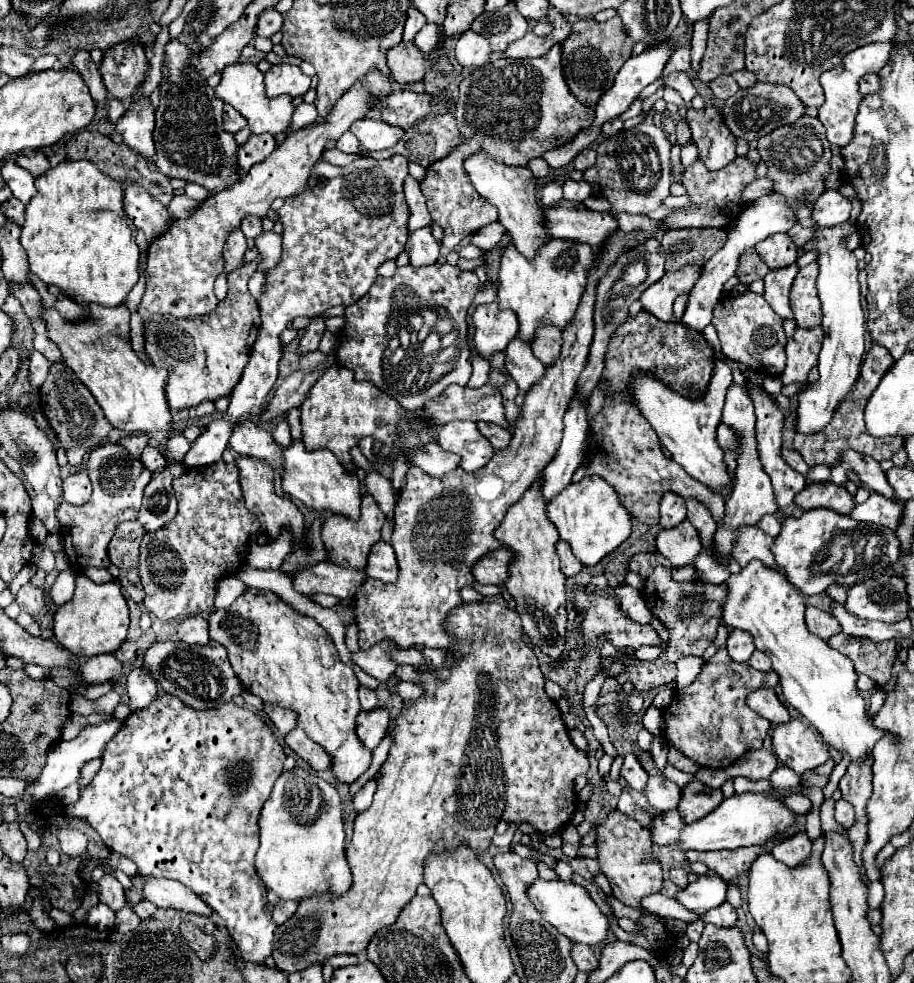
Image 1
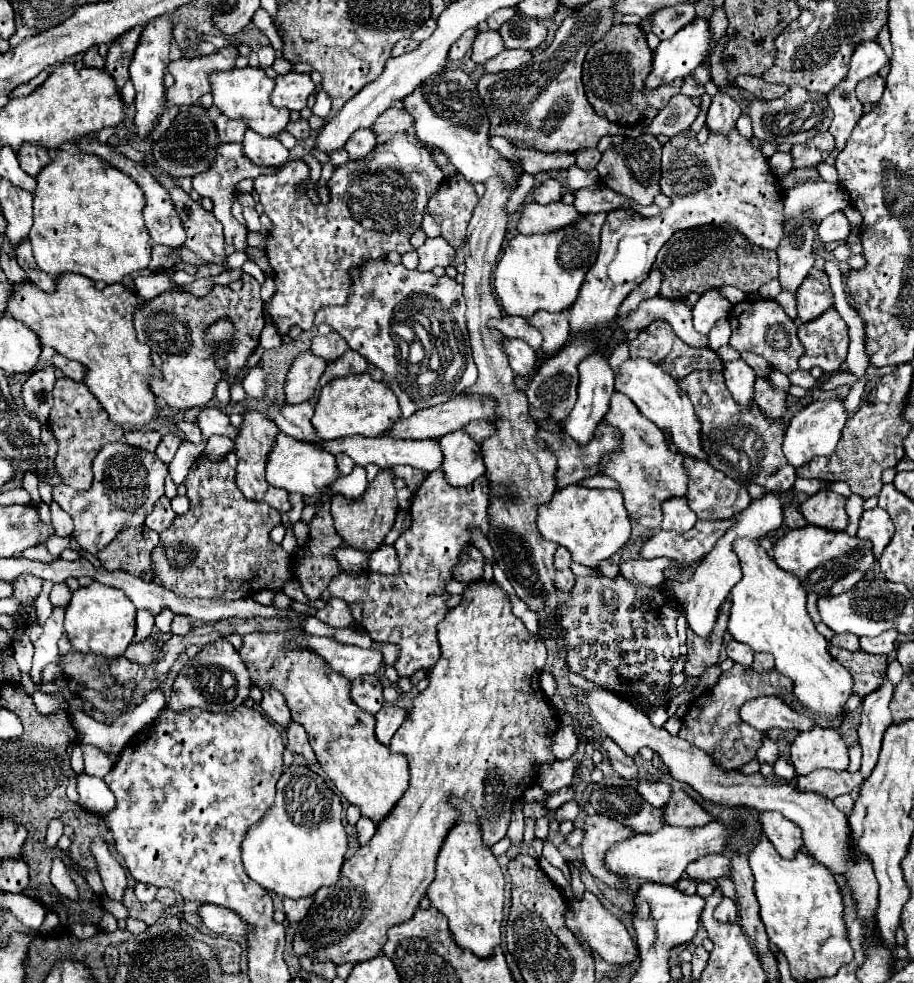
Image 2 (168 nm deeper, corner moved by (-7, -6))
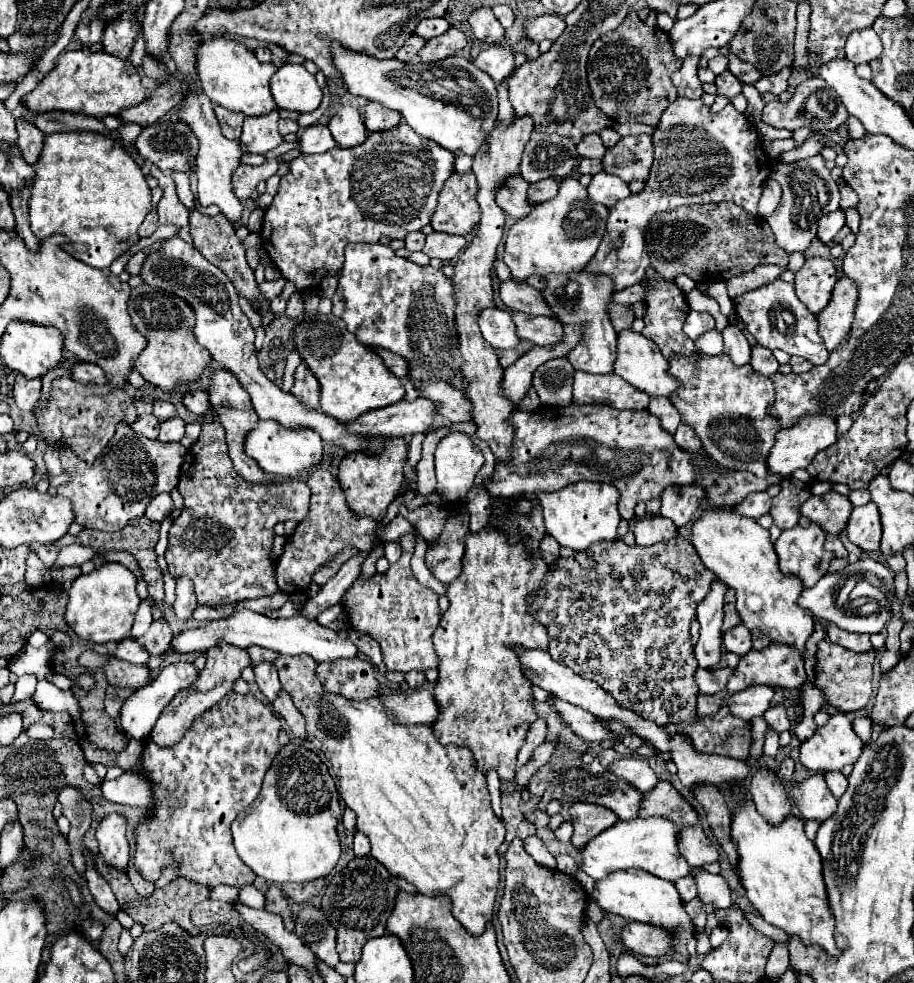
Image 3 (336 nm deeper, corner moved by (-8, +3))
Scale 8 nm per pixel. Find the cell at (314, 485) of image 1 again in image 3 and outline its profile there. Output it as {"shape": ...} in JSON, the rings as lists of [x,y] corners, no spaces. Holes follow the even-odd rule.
{"shape":[[[258,421],[256,429],[246,437],[246,453],[270,475],[296,477],[306,469],[318,467],[322,461],[322,439],[310,429],[286,429],[274,421]]]}

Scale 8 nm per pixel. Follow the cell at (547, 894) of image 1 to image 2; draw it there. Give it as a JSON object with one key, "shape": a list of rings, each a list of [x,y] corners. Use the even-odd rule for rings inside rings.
{"shape":[[[585,892],[581,902],[569,906],[569,910],[565,914],[565,922],[567,922],[569,930],[577,936],[577,940],[589,942],[591,950],[597,952],[609,964],[631,964],[639,956],[637,944],[629,936],[627,928],[609,910],[605,910],[603,904],[597,900],[597,896],[591,892]]]}

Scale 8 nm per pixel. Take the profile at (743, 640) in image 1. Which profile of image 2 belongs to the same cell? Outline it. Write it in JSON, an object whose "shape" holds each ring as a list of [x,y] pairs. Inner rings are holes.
{"shape":[[[737,640],[727,642],[727,656],[745,668],[749,668],[753,664],[753,650],[747,644],[741,644]]]}

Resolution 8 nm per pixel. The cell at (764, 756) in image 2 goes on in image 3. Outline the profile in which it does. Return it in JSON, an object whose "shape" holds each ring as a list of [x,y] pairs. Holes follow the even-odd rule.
{"shape":[[[776,705],[776,707],[770,707],[766,713],[764,713],[764,719],[768,723],[768,727],[776,733],[782,733],[786,729],[790,729],[790,719],[786,715],[786,707],[784,705]]]}

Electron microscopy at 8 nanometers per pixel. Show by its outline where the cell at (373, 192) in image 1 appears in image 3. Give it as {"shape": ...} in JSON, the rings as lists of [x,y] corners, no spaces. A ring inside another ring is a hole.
{"shape":[[[400,123],[398,127],[390,129],[390,131],[384,131],[384,133],[372,133],[368,135],[368,139],[358,145],[358,147],[350,147],[350,149],[340,149],[340,147],[334,147],[322,155],[300,155],[296,157],[290,167],[288,167],[288,173],[280,179],[280,189],[278,193],[274,195],[272,203],[268,205],[266,209],[266,215],[264,215],[264,223],[262,223],[262,247],[268,251],[270,259],[276,263],[276,267],[280,269],[282,277],[286,281],[292,281],[296,285],[296,291],[304,291],[304,289],[318,289],[320,283],[326,279],[326,277],[340,277],[342,273],[342,263],[344,263],[344,247],[350,245],[350,243],[376,243],[380,241],[380,237],[390,237],[390,239],[404,239],[408,233],[412,231],[420,231],[424,225],[430,223],[430,217],[436,209],[436,197],[444,185],[444,181],[454,173],[452,171],[452,161],[454,161],[454,155],[450,151],[446,151],[444,147],[440,147],[438,143],[430,141],[430,139],[422,139],[420,135],[416,135],[410,125],[406,123]]]}

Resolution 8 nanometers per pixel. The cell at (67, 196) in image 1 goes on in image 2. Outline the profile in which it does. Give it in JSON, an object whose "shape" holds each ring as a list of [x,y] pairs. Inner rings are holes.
{"shape":[[[57,150],[55,158],[37,174],[37,188],[33,200],[33,228],[29,232],[33,256],[39,268],[47,274],[77,272],[93,280],[117,284],[123,276],[147,268],[151,258],[151,238],[143,222],[145,196],[133,178],[101,160],[95,154],[69,154]]]}

